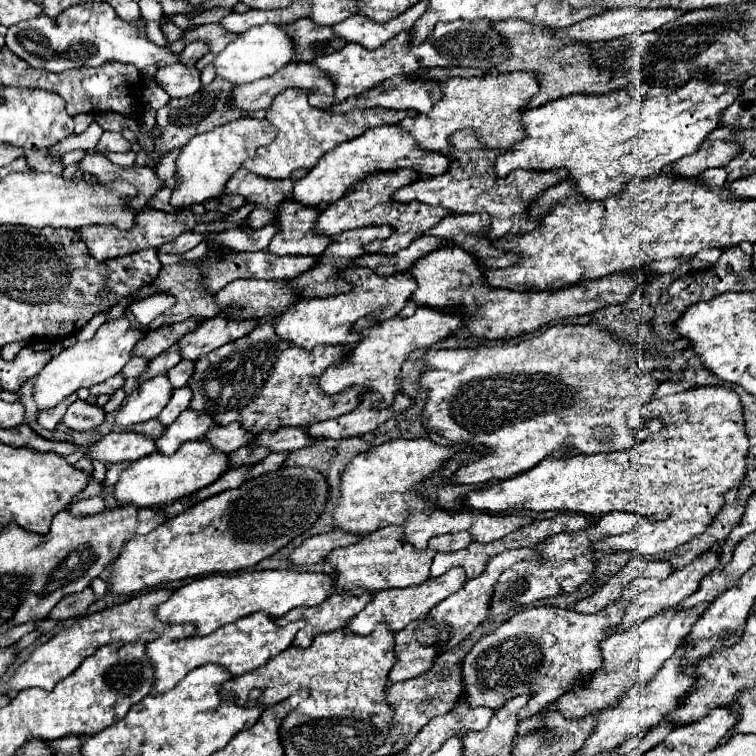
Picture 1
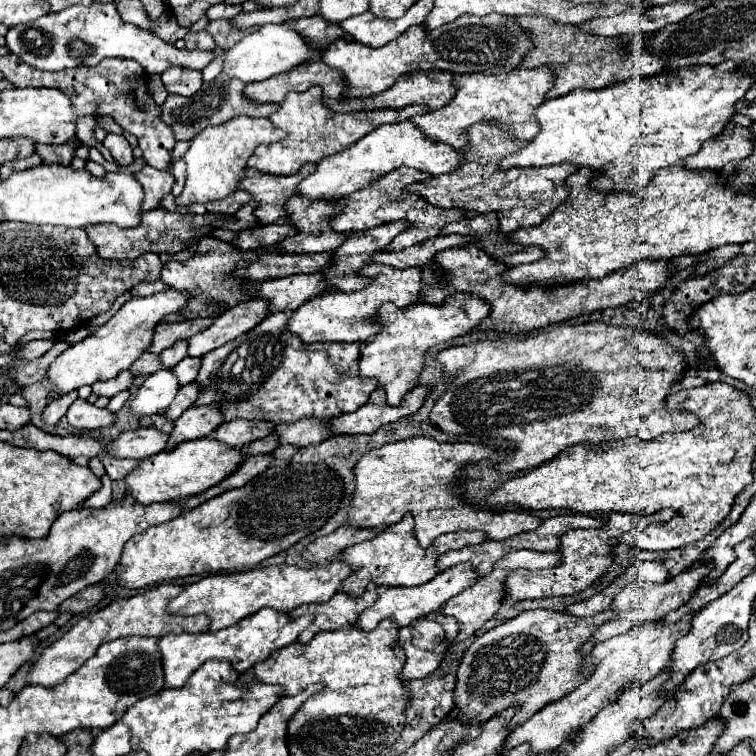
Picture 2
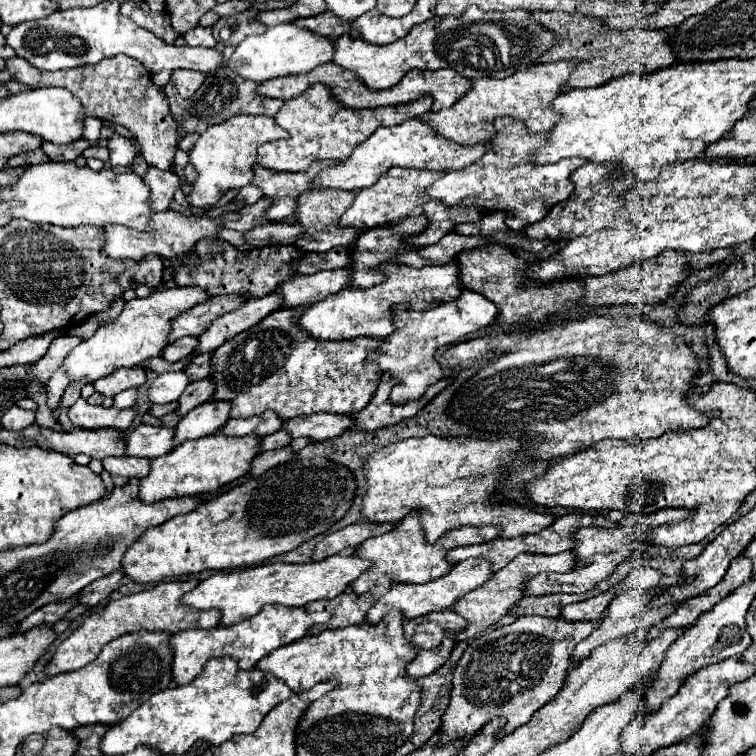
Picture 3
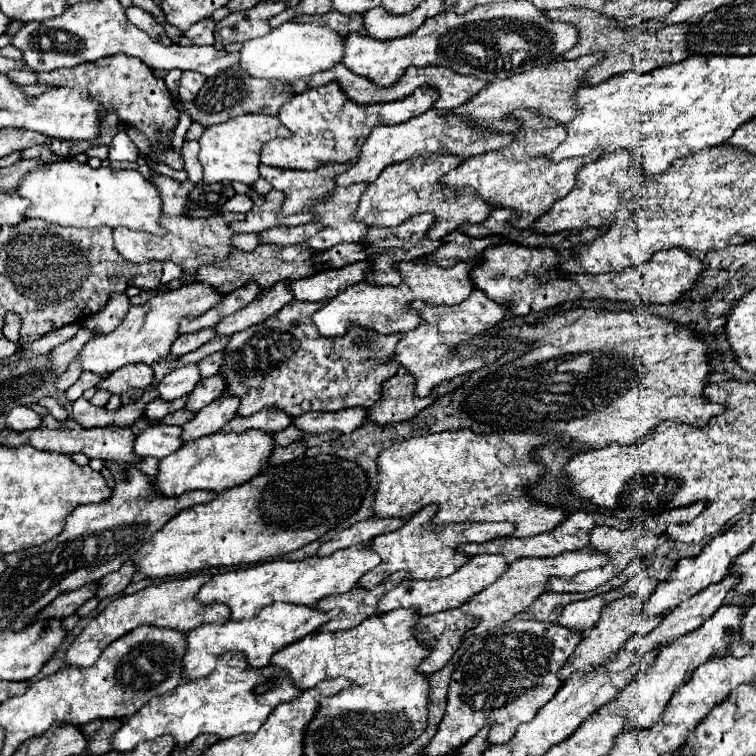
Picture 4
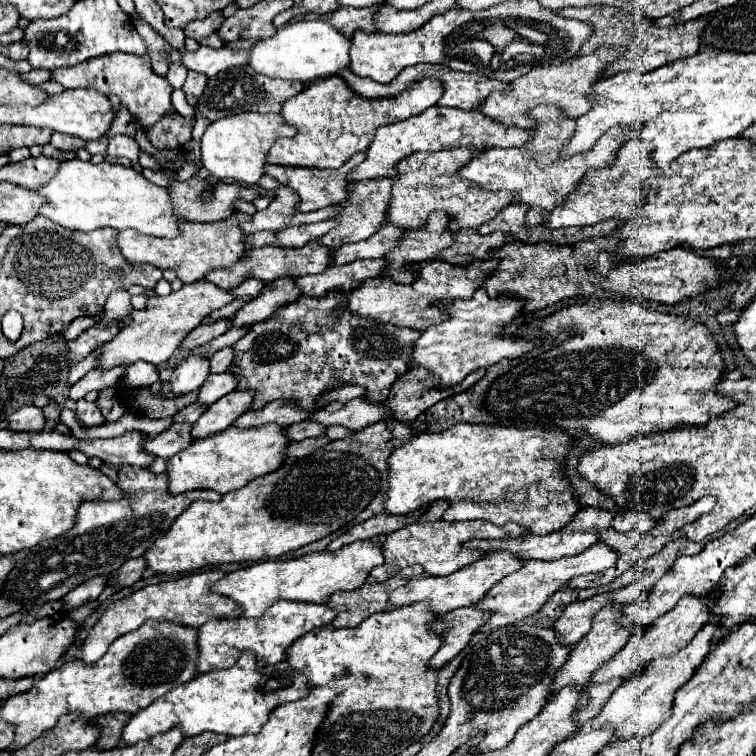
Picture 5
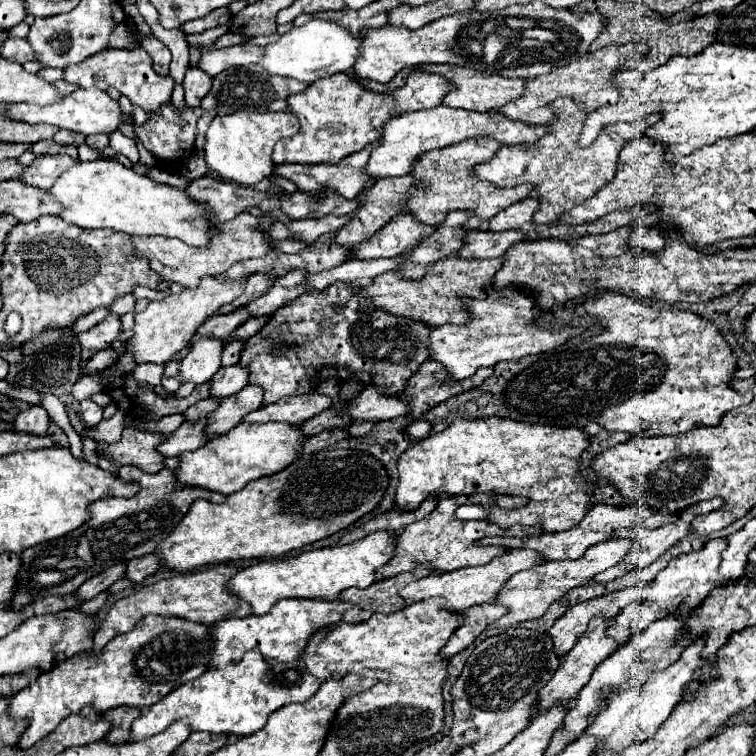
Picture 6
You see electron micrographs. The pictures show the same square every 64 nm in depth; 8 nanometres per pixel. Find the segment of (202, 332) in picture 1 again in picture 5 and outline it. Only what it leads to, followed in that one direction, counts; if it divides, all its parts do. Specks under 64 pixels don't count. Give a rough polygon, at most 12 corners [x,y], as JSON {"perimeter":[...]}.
{"perimeter":[[282,276],[240,308],[234,326],[268,320],[300,298],[296,278]]}

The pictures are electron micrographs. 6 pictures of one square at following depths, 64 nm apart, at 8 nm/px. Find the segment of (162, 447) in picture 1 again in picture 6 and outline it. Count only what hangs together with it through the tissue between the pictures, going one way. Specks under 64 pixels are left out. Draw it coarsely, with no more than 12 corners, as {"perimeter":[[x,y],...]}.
{"perimeter":[[248,384],[208,416],[216,436],[264,406],[264,390]]}

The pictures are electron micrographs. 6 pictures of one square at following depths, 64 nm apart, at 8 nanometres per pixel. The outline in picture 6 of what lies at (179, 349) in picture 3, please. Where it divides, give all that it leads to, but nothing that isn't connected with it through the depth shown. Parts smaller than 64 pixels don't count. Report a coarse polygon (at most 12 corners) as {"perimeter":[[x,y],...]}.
{"perimeter":[[248,306],[208,318],[192,338],[232,336],[246,320]]}

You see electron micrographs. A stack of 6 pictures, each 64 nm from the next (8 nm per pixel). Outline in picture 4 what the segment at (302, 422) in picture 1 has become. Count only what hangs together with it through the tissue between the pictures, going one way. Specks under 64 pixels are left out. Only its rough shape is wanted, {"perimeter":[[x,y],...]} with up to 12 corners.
{"perimeter":[[294,300],[230,338],[240,416],[370,408],[402,334],[320,336]]}

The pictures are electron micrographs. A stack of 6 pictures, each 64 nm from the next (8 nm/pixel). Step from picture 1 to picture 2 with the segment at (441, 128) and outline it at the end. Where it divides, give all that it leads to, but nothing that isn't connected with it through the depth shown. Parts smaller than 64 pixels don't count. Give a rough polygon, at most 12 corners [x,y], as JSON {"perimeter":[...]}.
{"perimeter":[[550,66],[456,76],[450,104],[414,116],[456,150],[476,122],[498,120],[518,140],[540,130]]}

